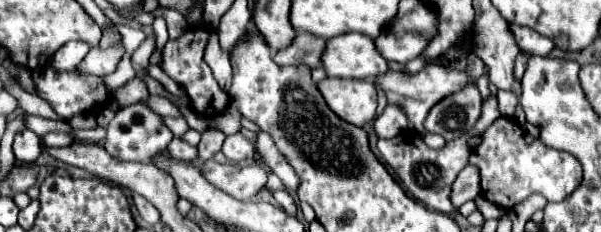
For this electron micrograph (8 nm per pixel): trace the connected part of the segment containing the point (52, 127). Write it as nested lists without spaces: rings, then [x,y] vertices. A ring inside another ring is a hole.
[[[27,115],[27,117],[25,117],[25,127],[31,129],[31,131],[35,131],[39,137],[43,137],[43,135],[49,133],[49,131],[63,131],[63,133],[71,133],[69,123],[65,123],[63,119],[59,119],[59,121],[49,121],[49,119],[35,117],[35,115]]]

